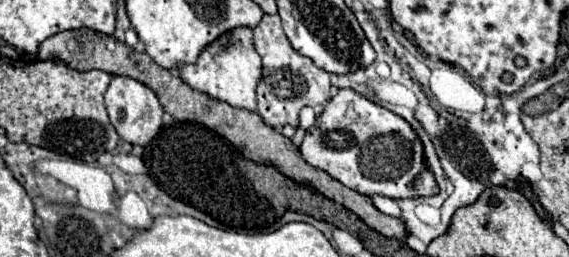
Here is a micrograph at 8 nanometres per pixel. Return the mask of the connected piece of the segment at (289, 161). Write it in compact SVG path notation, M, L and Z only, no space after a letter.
M81 29L81 31L63 31L63 33L47 37L41 43L41 47L39 47L39 59L65 61L73 69L77 69L77 71L101 69L101 71L107 71L111 75L125 75L125 77L137 79L137 81L141 81L143 85L147 85L149 89L153 89L157 93L157 97L159 97L165 113L169 113L175 121L195 121L195 123L201 123L201 125L217 131L219 135L223 135L227 141L231 141L243 153L243 157L247 157L247 159L251 159L255 163L273 165L285 177L289 177L289 179L293 179L297 183L305 183L305 185L309 183L319 193L323 193L327 199L333 199L335 203L341 203L343 207L347 207L349 211L353 211L359 219L363 219L377 233L381 233L385 237L395 237L399 241L403 241L407 237L407 227L405 227L405 223L401 223L401 219L383 215L367 197L355 193L353 189L345 189L345 185L341 185L339 181L335 181L333 177L329 177L325 171L307 165L305 159L301 157L299 149L291 143L291 139L287 139L285 135L281 135L273 127L267 127L257 113L247 111L247 109L235 109L235 107L231 107L227 103L221 103L221 101L215 101L215 99L207 97L205 93L193 91L177 75L173 75L173 71L167 71L161 65L157 65L147 53L139 53L133 47L127 47L125 43L117 41L111 35L103 35L103 33L97 33L97 31L91 31L91 29L89 31L87 29Z

